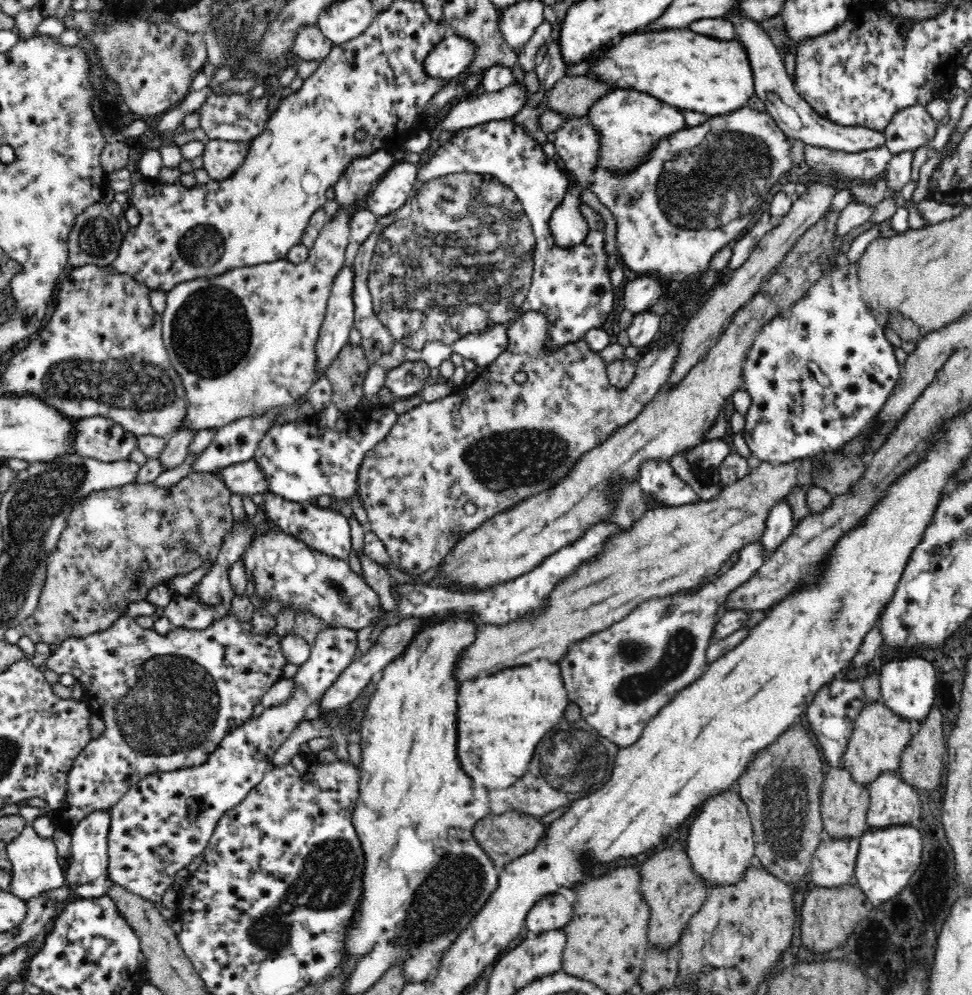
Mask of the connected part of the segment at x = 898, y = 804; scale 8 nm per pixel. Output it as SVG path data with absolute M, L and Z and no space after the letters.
M899 770L881 772L867 787L868 826L885 827L918 821L922 797L904 780Z

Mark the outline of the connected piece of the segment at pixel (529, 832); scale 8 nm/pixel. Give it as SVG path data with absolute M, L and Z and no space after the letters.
M507 810L506 812L488 814L475 824L473 835L486 854L493 860L497 868L503 868L510 864L512 860L520 858L536 850L540 840L544 840L548 824L545 824L541 817L518 812L516 810Z

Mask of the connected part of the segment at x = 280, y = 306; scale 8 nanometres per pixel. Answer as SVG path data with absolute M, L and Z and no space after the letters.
M362 197L354 201L351 205L339 205L333 216L328 217L324 226L319 232L317 239L310 250L308 249L308 258L298 264L289 263L286 259L272 261L266 264L256 264L256 266L246 266L246 268L234 268L230 272L216 276L216 278L200 278L198 280L189 280L180 284L167 292L167 304L162 314L163 341L165 342L172 366L180 373L186 397L188 397L188 412L184 416L182 425L190 425L192 431L198 431L201 428L216 428L218 430L223 424L230 423L231 420L239 419L244 415L252 413L263 413L270 407L284 408L292 404L296 399L305 397L310 385L320 376L313 373L315 367L315 342L319 335L320 325L323 323L329 296L332 290L332 284L336 274L343 268L345 253L350 242L350 221L351 218L367 209L366 198Z

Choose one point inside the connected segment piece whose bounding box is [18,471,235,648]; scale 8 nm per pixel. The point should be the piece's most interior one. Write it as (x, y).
(118, 544)

